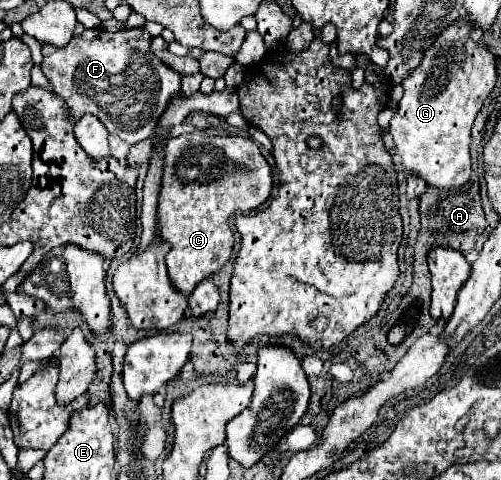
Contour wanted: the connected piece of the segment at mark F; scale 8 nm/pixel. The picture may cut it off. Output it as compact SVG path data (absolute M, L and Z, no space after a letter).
M101 27L87 29L83 35L75 35L67 47L43 45L41 67L51 83L51 91L63 97L71 109L73 121L91 113L111 135L135 145L153 135L169 99L181 89L181 75L153 57L149 49L151 39L149 31L141 27L117 33L101 33Z

